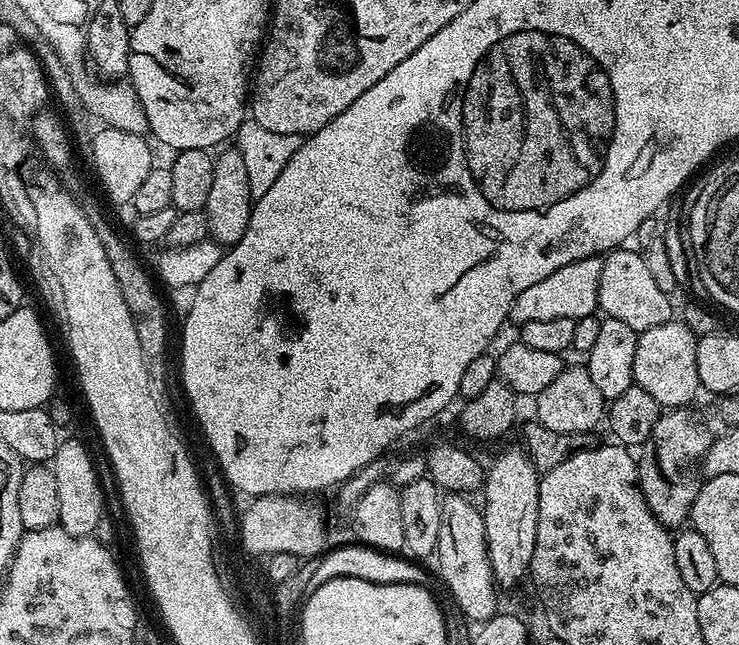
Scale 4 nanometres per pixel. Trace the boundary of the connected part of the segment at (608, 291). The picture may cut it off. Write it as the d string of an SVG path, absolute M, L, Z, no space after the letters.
M621 246L603 257L602 278L598 278L598 308L605 317L618 318L618 322L626 322L626 326L639 334L650 330L650 326L662 326L662 322L673 319L674 312L668 301L669 293L654 283L643 255L630 249Z

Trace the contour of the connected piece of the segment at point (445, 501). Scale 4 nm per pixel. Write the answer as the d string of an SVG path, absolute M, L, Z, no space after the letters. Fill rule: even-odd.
M448 494L441 499L442 522L438 525L438 546L434 553L436 568L448 587L451 603L461 607L469 622L483 622L497 615L497 585L492 578L492 567L488 557L484 514L471 504L464 494Z

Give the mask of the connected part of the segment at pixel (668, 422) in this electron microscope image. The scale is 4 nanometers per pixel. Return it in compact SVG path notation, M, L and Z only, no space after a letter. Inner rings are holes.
M691 407L674 408L661 411L658 422L654 422L652 439L646 450L638 456L640 473L640 489L646 498L646 506L650 506L650 514L658 518L663 528L680 530L689 523L696 497L696 488L688 480L680 477L680 472L672 464L659 464L656 456L696 456L702 458L711 446L714 432L711 432L698 417L692 413Z

